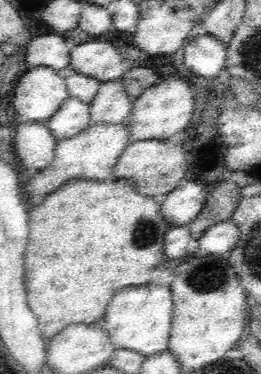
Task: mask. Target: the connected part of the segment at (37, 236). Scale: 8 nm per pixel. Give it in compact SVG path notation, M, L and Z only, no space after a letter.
M114 178L106 182L72 179L72 181L68 181L68 183L60 187L60 189L49 193L44 201L40 202L38 207L30 207L28 216L29 235L24 254L24 283L26 283L28 307L32 310L32 313L36 315L36 319L38 320L37 326L42 335L42 340L46 342L57 334L60 334L60 331L68 327L68 325L72 325L72 323L92 325L95 324L98 319L102 319L104 317L104 311L106 311L106 305L110 303L110 299L114 297L116 291L120 291L120 289L124 289L124 287L130 287L130 285L144 285L144 283L148 283L150 271L164 261L164 237L171 228L166 224L164 218L162 218L162 214L160 214L159 200L140 195L134 187L134 182L122 178Z

